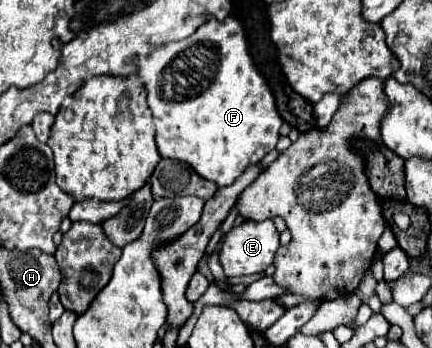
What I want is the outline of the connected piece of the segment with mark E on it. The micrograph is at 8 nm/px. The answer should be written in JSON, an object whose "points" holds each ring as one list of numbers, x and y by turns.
{"points":[[248,220,242,226,236,226,228,232,226,242,222,246,222,252,220,252,220,262,222,262,228,278,262,274,272,264,278,248,280,248,280,232,276,230,272,220,262,220,262,222]]}

